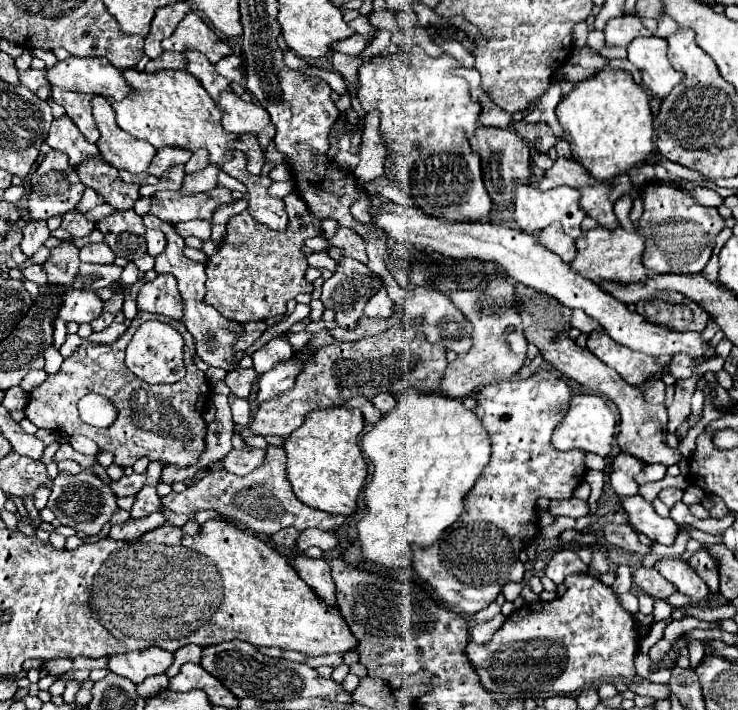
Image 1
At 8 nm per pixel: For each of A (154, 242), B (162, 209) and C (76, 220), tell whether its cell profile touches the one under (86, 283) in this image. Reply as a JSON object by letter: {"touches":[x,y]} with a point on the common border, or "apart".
{"A":"apart","B":"apart","C":"apart"}

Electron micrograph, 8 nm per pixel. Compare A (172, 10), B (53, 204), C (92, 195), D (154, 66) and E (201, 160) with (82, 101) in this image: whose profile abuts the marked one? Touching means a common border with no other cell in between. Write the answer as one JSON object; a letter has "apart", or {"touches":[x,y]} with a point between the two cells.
{"A":"apart","B":"apart","C":"apart","D":"apart","E":"apart"}

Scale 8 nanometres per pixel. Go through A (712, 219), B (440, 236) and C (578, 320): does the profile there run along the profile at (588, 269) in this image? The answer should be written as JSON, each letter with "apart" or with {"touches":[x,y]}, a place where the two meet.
{"A":{"touches":[643,251]},"B":{"touches":[581,274]},"C":"apart"}

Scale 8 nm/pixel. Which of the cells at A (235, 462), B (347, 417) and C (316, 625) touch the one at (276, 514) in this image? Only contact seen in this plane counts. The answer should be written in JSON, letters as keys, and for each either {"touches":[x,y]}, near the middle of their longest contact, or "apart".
{"A":{"touches":[248,472]},"B":{"touches":[295,494]},"C":{"touches":[246,528]}}

